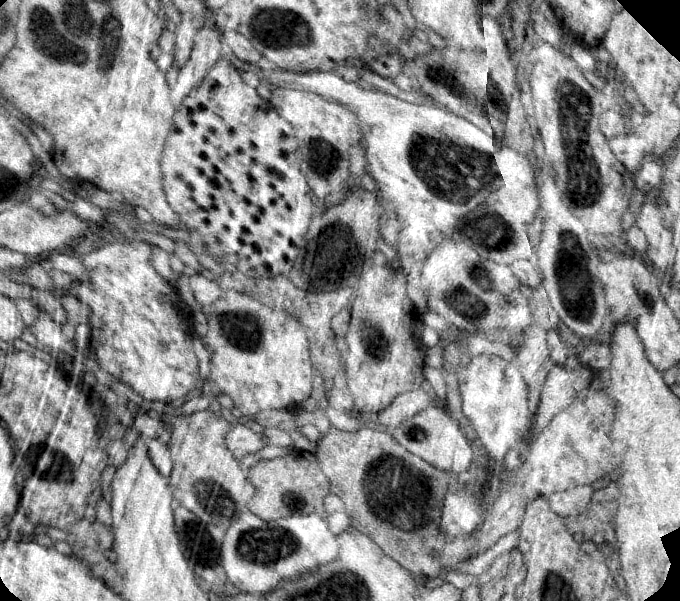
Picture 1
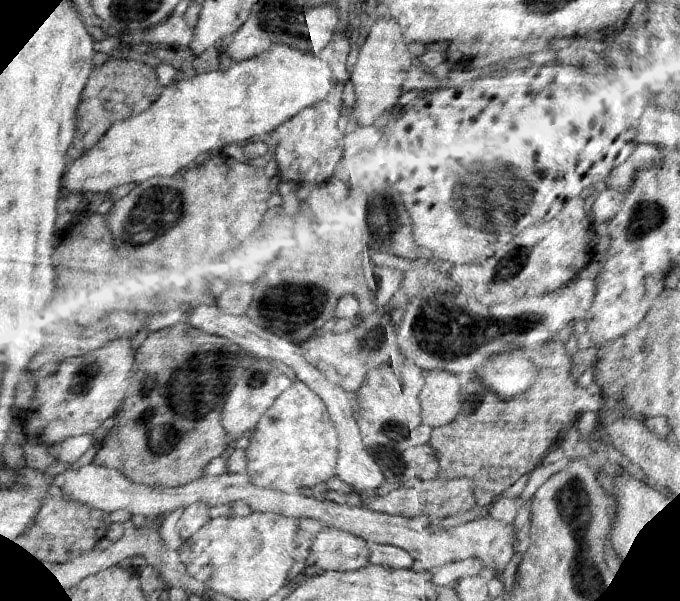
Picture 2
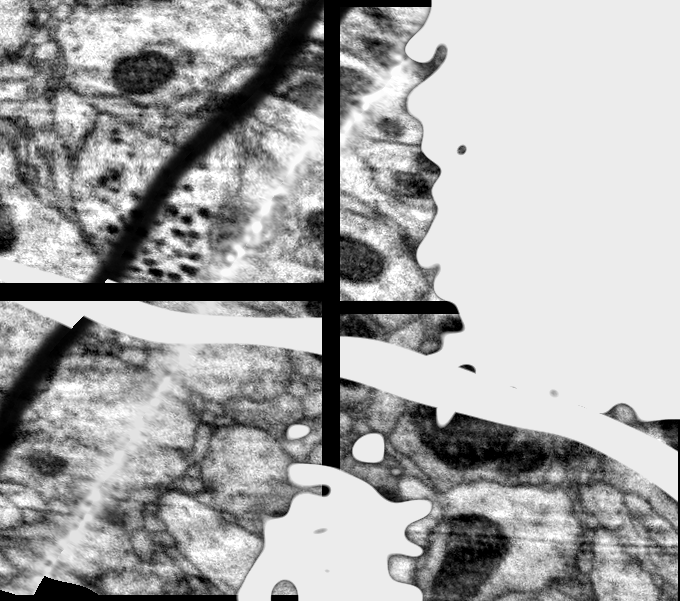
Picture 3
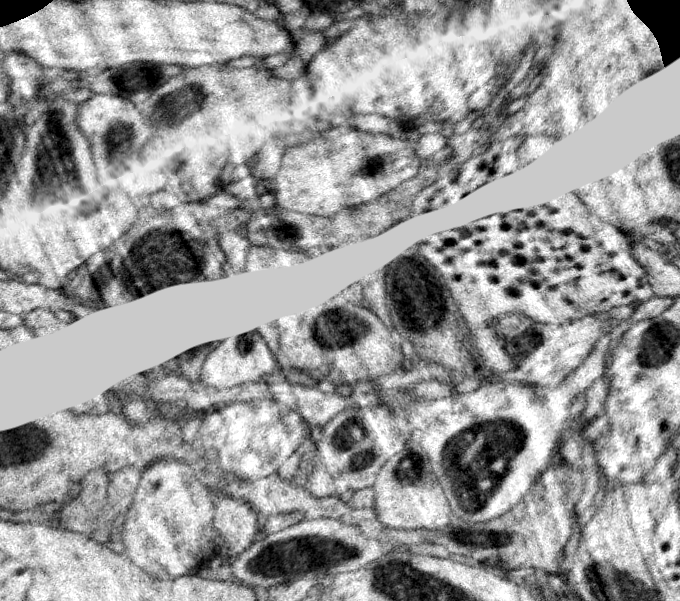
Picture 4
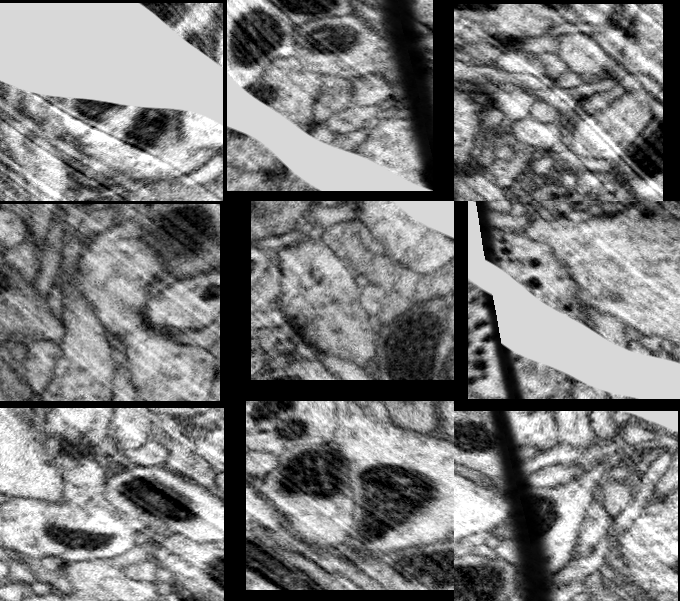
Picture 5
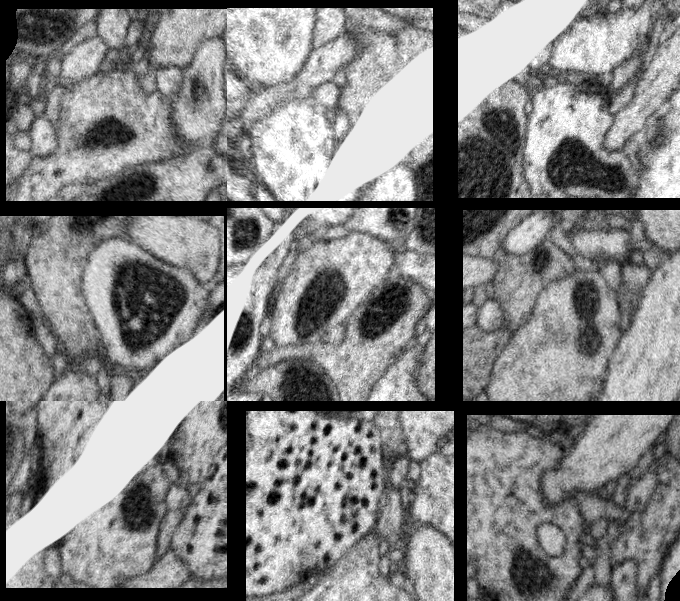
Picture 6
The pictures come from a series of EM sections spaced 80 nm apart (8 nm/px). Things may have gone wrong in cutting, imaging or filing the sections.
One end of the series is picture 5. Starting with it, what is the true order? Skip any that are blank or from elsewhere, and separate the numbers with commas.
5, 1, 4, 3, 6, 2

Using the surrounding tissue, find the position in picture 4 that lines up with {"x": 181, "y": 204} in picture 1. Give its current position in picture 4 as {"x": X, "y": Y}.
{"x": 509, "y": 154}

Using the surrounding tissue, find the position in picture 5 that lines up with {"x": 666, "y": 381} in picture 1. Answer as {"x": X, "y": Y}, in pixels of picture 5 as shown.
{"x": 2, "y": 499}

